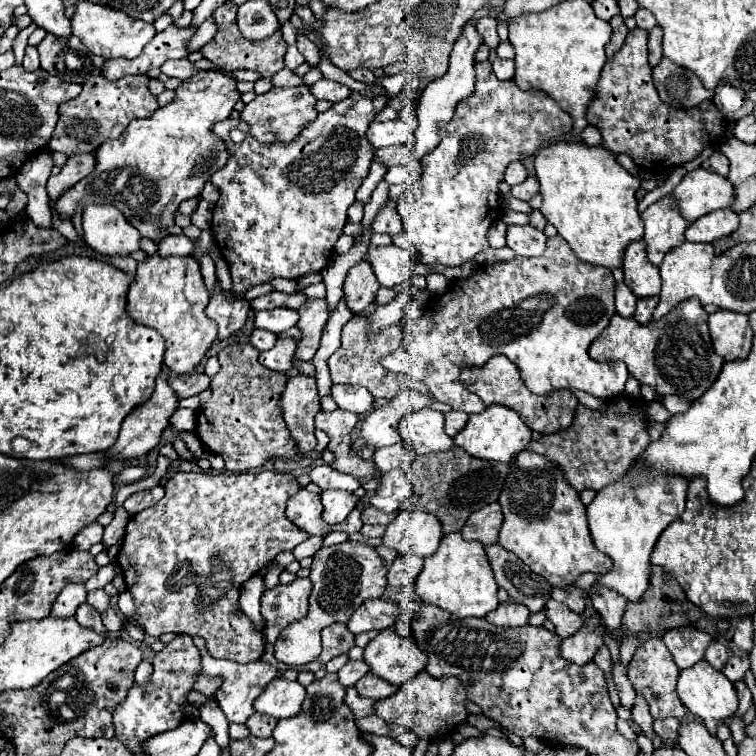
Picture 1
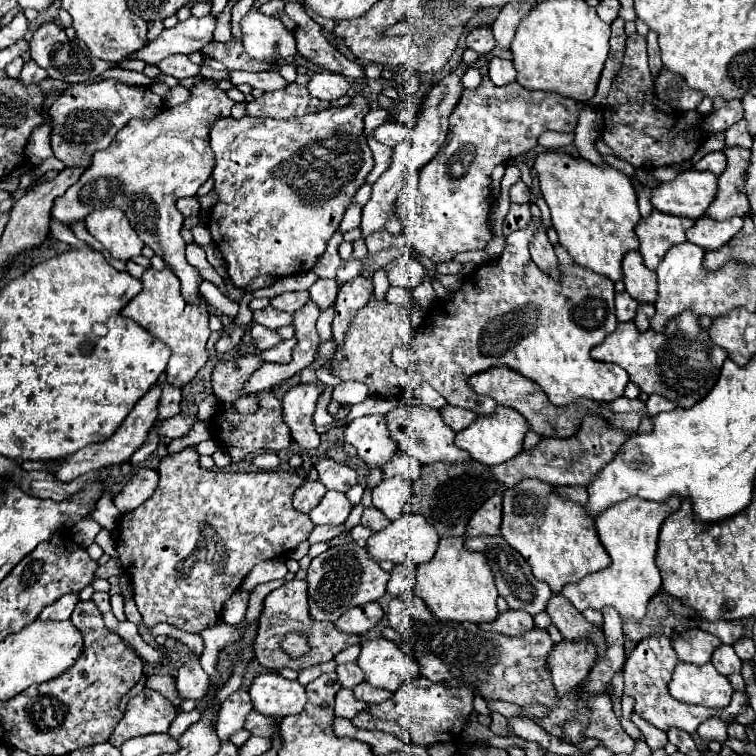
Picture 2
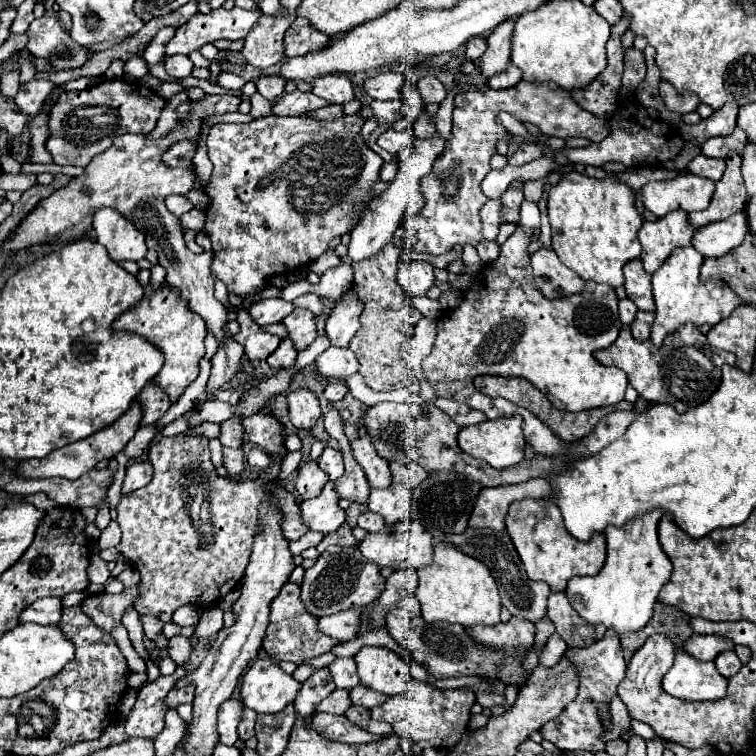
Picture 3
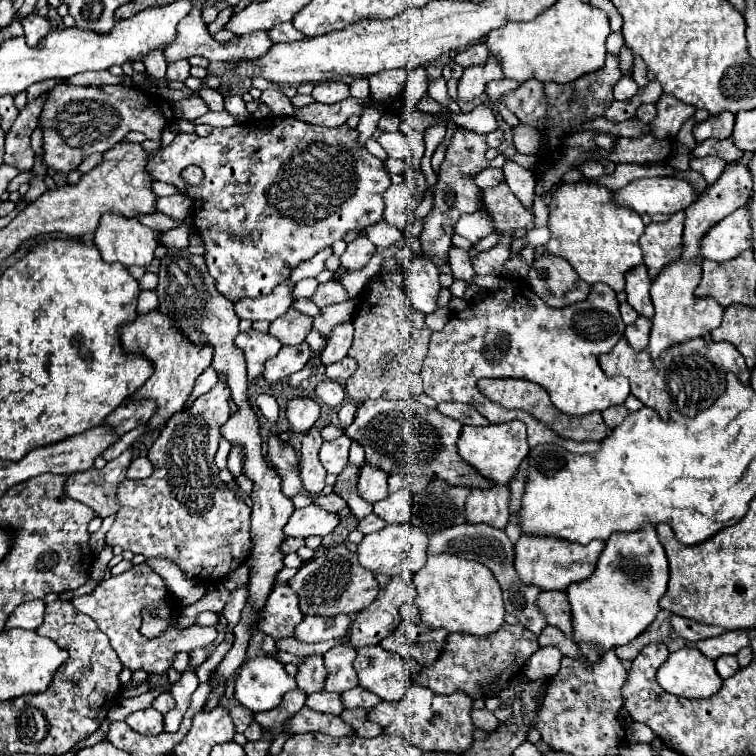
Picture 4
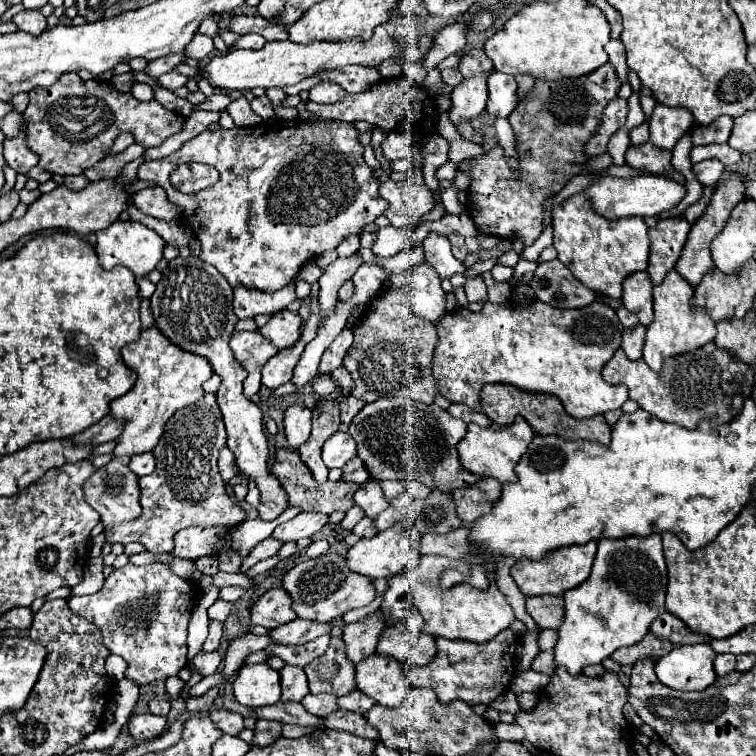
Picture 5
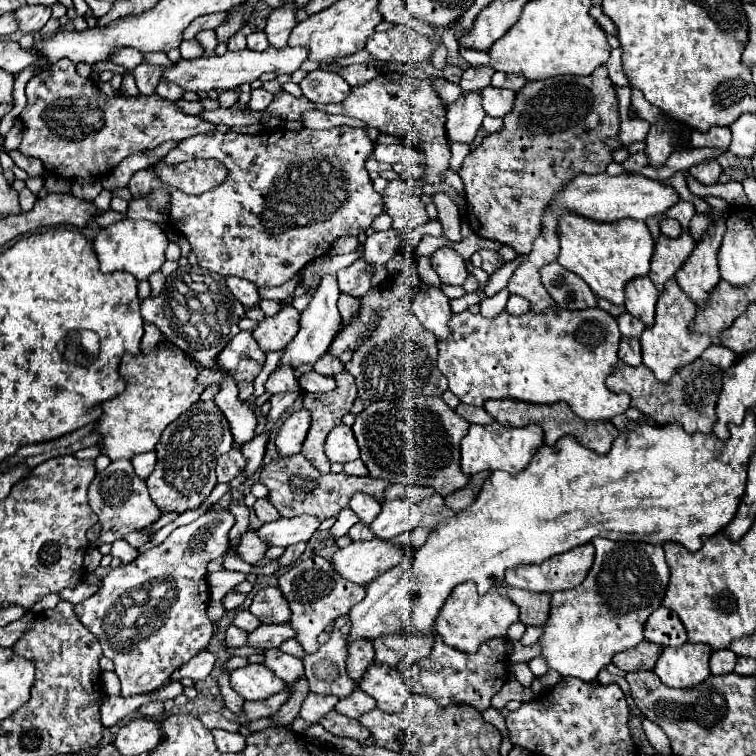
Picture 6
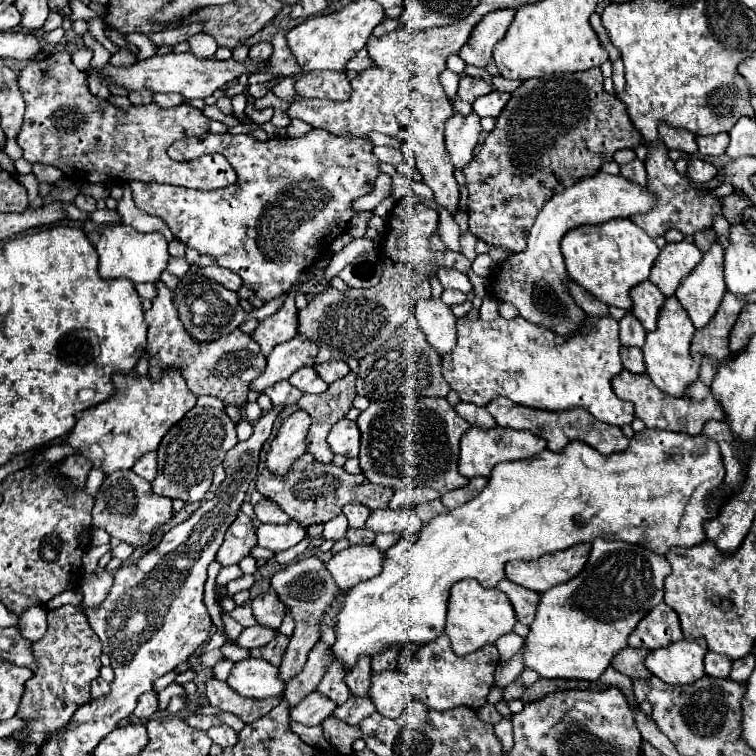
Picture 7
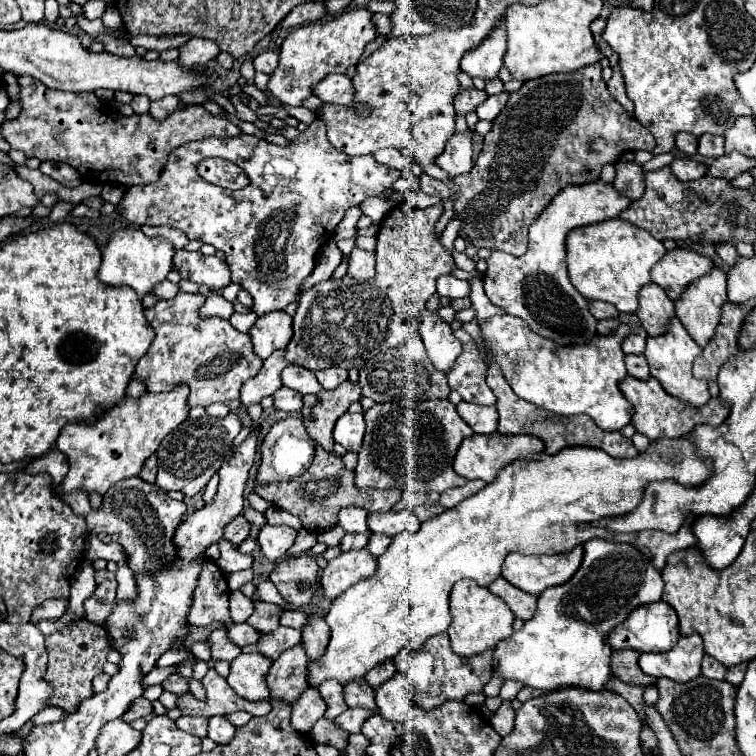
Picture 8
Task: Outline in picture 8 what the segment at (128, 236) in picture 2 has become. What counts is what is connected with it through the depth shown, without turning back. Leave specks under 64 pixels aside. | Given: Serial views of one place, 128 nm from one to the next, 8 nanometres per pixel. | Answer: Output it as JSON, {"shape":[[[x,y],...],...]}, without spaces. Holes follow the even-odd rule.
{"shape":[[[118,228],[110,234],[106,246],[102,248],[102,266],[98,270],[100,282],[108,286],[122,286],[128,284],[136,290],[138,296],[148,294],[156,284],[166,280],[168,272],[172,270],[174,246],[168,244],[164,238],[148,238],[140,228]]]}

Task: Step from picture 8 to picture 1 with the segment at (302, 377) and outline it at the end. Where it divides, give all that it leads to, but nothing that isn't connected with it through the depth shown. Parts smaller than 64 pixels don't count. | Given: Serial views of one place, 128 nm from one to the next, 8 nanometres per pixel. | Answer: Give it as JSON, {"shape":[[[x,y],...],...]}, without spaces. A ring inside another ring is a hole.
{"shape":[[[348,384],[332,386],[332,396],[342,410],[350,410],[354,414],[366,414],[374,408],[374,396],[370,396],[370,392],[358,386]]]}

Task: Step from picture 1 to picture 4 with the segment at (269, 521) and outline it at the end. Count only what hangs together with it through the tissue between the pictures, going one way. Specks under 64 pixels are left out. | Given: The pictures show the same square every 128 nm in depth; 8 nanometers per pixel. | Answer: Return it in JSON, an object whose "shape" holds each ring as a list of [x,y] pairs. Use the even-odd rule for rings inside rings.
{"shape":[[[218,376],[218,384],[202,394],[194,406],[186,412],[174,414],[168,424],[160,430],[160,436],[148,450],[148,460],[154,466],[154,474],[146,480],[124,480],[118,484],[118,514],[112,530],[106,534],[108,544],[118,544],[124,550],[150,558],[166,558],[174,562],[188,578],[198,578],[202,582],[214,582],[226,578],[240,564],[246,562],[250,554],[250,508],[244,500],[226,488],[218,478],[218,466],[214,464],[216,446],[220,440],[220,426],[230,418],[228,408],[230,390],[226,376]],[[142,612],[142,626],[140,626],[140,632],[146,636],[146,638],[160,638],[168,628],[168,620],[164,618],[158,618],[150,612]]]}

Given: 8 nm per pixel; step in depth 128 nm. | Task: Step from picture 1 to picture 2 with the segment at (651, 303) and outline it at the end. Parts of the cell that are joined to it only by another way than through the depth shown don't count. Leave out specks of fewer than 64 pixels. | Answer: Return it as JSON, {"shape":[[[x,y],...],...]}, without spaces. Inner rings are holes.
{"shape":[[[640,304],[638,306],[638,312],[636,312],[636,318],[634,318],[634,324],[640,332],[646,332],[650,328],[650,320],[654,316],[654,304]]]}

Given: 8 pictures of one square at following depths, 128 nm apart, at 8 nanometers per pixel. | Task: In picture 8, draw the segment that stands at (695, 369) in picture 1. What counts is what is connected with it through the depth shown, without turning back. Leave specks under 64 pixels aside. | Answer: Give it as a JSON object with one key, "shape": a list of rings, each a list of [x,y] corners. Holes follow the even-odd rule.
{"shape":[[[626,376],[620,384],[618,384],[620,392],[626,396],[626,400],[630,400],[630,404],[634,406],[636,414],[632,418],[632,424],[636,426],[636,430],[644,436],[648,436],[650,440],[658,440],[662,436],[666,438],[682,438],[686,434],[690,434],[694,430],[694,426],[698,424],[712,424],[718,426],[728,418],[728,406],[722,404],[720,396],[712,398],[708,404],[694,408],[686,402],[682,402],[680,398],[670,396],[668,392],[664,392],[660,388],[660,382],[656,378],[648,378],[648,380],[638,380],[632,376]]]}

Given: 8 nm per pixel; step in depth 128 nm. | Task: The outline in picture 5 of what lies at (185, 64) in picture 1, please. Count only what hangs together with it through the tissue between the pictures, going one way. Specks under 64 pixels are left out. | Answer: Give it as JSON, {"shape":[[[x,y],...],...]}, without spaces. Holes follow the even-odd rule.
{"shape":[[[172,70],[172,72],[166,72],[166,74],[162,74],[158,80],[160,80],[160,84],[162,84],[164,88],[168,88],[168,90],[176,90],[176,88],[184,86],[188,78],[186,78],[186,76],[182,76],[180,72]]]}

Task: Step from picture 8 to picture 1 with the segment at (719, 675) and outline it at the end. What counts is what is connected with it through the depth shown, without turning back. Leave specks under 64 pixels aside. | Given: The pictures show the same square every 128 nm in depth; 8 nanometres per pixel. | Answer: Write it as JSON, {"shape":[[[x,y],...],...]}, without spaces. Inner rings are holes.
{"shape":[[[714,640],[714,642],[706,648],[704,658],[708,660],[708,664],[710,664],[710,666],[714,666],[716,670],[722,670],[722,666],[726,664],[726,660],[730,658],[730,652],[728,652],[728,648],[726,648],[722,642]]]}

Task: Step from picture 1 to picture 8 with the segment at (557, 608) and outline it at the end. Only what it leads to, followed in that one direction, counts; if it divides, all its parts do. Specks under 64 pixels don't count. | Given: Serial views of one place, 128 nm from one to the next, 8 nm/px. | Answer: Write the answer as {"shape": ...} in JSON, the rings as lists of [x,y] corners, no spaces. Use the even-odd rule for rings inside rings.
{"shape":[[[496,578],[490,586],[488,586],[494,594],[498,594],[514,612],[516,618],[520,620],[530,620],[534,616],[536,610],[536,596],[522,592],[520,588],[512,586],[508,580],[504,578]]]}

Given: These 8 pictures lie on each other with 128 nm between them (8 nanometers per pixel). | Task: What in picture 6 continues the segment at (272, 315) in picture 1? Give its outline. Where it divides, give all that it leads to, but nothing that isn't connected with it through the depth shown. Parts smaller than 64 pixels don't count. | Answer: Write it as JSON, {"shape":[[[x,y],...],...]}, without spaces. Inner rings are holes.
{"shape":[[[226,278],[230,292],[236,296],[236,300],[248,310],[248,308],[256,308],[260,304],[260,294],[256,284],[252,284],[250,280],[242,280],[242,278]]]}

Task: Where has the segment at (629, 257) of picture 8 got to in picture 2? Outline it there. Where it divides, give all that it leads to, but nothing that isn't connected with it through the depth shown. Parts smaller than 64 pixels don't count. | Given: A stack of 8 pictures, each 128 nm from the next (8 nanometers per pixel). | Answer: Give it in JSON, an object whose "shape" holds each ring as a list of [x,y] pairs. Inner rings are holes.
{"shape":[[[554,150],[540,152],[534,160],[534,168],[538,172],[540,192],[552,212],[552,226],[574,262],[614,282],[622,280],[624,254],[638,250],[634,226],[640,220],[640,212],[632,180],[608,164],[596,166],[580,156]]]}

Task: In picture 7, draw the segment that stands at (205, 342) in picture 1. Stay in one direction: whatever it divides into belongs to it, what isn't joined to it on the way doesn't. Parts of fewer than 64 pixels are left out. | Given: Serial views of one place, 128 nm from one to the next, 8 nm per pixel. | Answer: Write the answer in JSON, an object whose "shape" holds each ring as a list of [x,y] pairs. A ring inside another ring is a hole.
{"shape":[[[166,368],[160,380],[138,376],[136,372],[118,372],[112,380],[116,382],[118,394],[94,408],[78,412],[76,426],[66,440],[66,444],[76,447],[83,455],[100,460],[104,474],[132,468],[142,454],[156,450],[164,434],[196,404],[196,396],[188,390],[178,368]]]}

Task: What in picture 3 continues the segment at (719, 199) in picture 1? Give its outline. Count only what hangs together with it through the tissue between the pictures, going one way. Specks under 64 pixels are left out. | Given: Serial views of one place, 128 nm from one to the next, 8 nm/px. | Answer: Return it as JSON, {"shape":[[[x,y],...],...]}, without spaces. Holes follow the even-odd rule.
{"shape":[[[690,172],[678,174],[674,180],[650,182],[642,188],[644,206],[656,214],[664,216],[674,210],[698,212],[708,208],[714,194],[714,182]]]}

